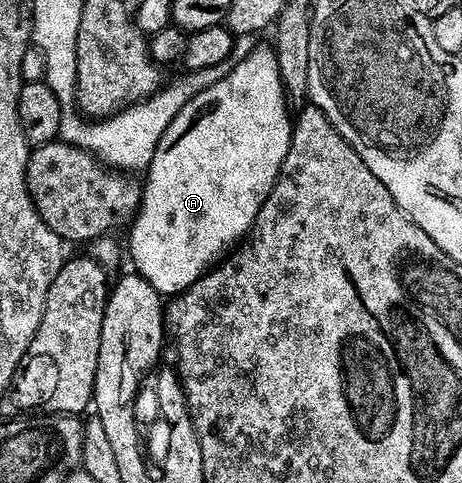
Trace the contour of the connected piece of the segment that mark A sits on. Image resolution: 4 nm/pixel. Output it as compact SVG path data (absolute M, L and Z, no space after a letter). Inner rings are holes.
M273 48L258 49L255 53L248 54L239 65L235 64L227 77L220 79L220 83L208 87L208 91L192 98L184 107L184 111L180 111L180 115L176 115L176 119L172 119L172 127L168 127L168 131L164 131L164 139L160 139L160 143L156 147L156 155L144 177L142 206L138 208L138 215L128 229L128 234L130 233L130 253L128 249L128 257L134 260L133 268L141 277L148 279L148 283L152 283L152 287L156 287L156 291L162 294L163 298L173 299L193 287L204 274L215 268L254 228L254 221L260 215L264 203L274 190L274 185L277 183L284 167L284 159L288 159L288 151L292 147L295 122L292 120L292 113L290 117L289 107L291 108L288 104L286 85L282 82L277 52Z

